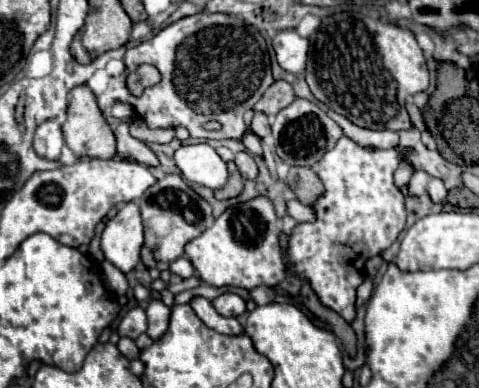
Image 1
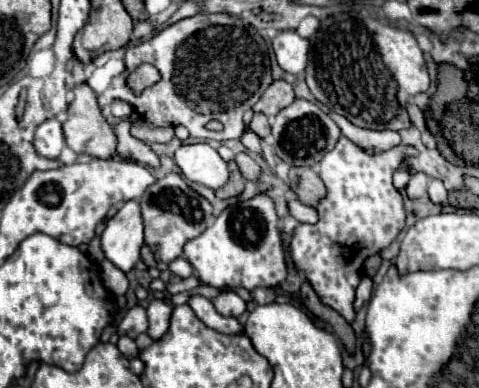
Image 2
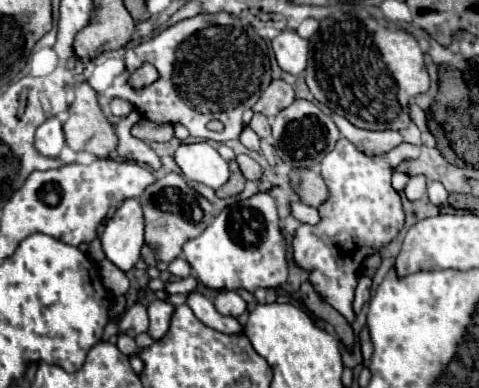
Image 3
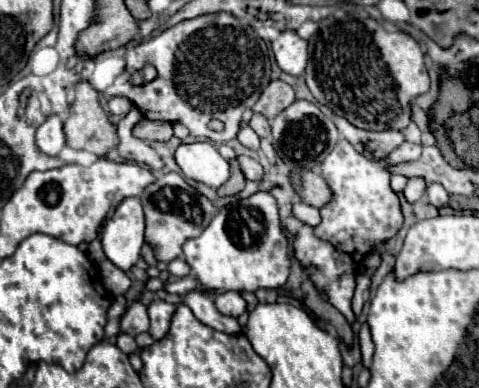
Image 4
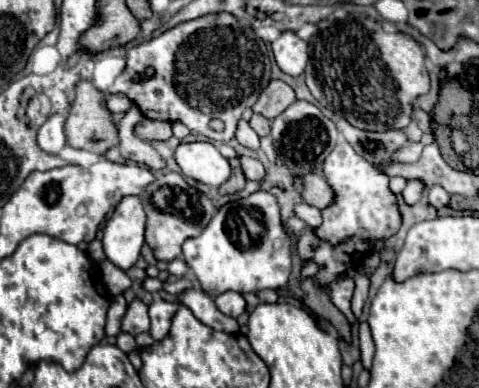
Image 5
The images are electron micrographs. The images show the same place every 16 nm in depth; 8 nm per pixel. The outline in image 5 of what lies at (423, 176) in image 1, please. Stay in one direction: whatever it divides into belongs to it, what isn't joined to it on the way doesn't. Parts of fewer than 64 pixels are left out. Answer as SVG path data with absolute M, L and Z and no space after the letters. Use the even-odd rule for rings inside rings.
M408 180L402 196L408 204L416 204L422 198L422 192L424 192L424 182L422 180Z

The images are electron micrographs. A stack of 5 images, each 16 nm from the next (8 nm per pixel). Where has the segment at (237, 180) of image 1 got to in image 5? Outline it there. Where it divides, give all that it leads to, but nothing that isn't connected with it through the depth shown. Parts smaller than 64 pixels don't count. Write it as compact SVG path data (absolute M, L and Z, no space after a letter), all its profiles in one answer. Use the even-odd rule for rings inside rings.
M232 158L230 160L230 166L232 166L232 176L218 188L218 192L224 196L224 194L236 194L236 192L240 192L242 188L244 188L244 184L246 184L246 178L244 178L244 172L242 172L242 168L240 168L240 162L238 162L238 158Z

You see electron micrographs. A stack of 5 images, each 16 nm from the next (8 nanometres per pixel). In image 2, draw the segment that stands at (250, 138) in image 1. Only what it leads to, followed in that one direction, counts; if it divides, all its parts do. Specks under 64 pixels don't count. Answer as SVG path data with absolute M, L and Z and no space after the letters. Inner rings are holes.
M246 130L240 140L242 140L242 144L244 144L250 152L256 152L256 154L262 152L262 148L260 148L260 138L258 138L252 130Z

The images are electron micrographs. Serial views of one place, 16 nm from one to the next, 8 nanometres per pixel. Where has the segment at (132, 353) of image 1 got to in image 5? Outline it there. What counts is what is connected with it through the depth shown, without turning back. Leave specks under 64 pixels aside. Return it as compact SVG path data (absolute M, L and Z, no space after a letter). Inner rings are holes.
M120 332L120 334L118 334L118 342L116 342L116 346L118 346L122 352L126 352L126 354L138 350L134 336L128 336L126 332Z

